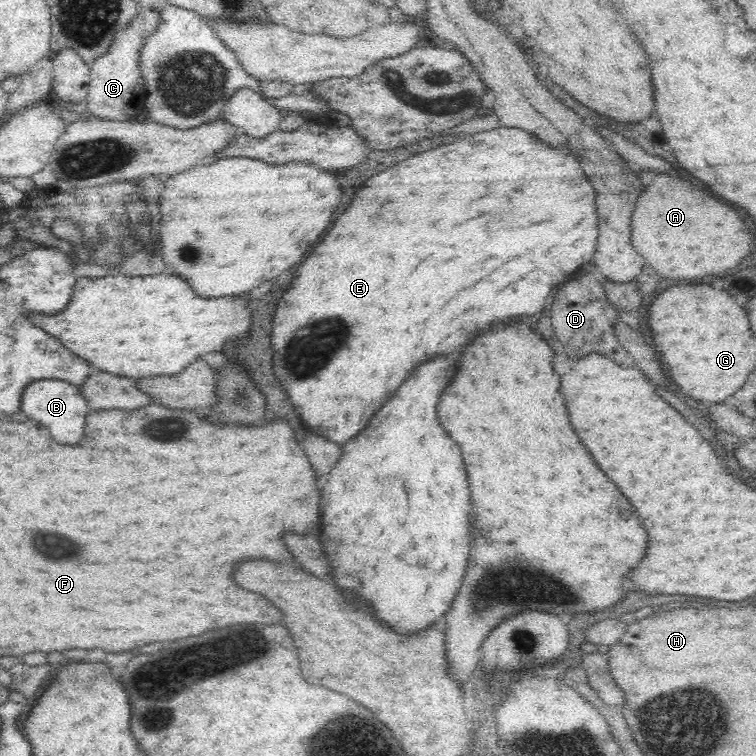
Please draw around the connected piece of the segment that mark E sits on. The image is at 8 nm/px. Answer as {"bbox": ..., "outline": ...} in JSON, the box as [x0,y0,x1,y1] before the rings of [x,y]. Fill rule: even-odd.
{"bbox":[272,128,598,444],"outline":[[[496,128],[496,130],[472,134],[472,136],[468,136],[466,140],[458,140],[458,142],[452,142],[452,144],[448,144],[448,146],[438,146],[438,148],[434,148],[434,150],[430,150],[430,152],[424,152],[424,154],[418,154],[418,156],[414,156],[414,158],[408,158],[408,160],[404,160],[404,162],[400,162],[400,164],[396,164],[396,166],[392,166],[392,168],[388,168],[388,170],[384,170],[384,172],[380,172],[380,174],[368,178],[368,180],[366,180],[366,186],[356,192],[356,198],[354,198],[352,204],[346,208],[346,212],[342,214],[342,218],[338,218],[336,224],[334,224],[334,228],[330,228],[330,232],[324,236],[324,242],[322,242],[322,244],[314,250],[314,254],[302,264],[298,278],[292,282],[292,286],[288,288],[288,292],[284,294],[284,298],[280,300],[280,304],[278,304],[278,308],[276,308],[274,330],[272,330],[274,372],[276,372],[278,380],[280,380],[280,384],[286,388],[290,400],[294,402],[294,408],[296,408],[296,404],[298,404],[298,414],[302,416],[302,418],[300,418],[302,424],[306,424],[312,432],[318,432],[318,434],[326,436],[326,438],[332,440],[332,442],[346,444],[352,436],[356,436],[360,430],[366,428],[366,424],[372,420],[372,414],[374,414],[388,398],[394,396],[394,392],[398,390],[398,386],[408,378],[408,374],[410,374],[420,362],[424,362],[424,360],[430,358],[430,356],[436,356],[436,354],[450,354],[450,352],[462,348],[468,340],[476,338],[480,332],[486,332],[488,326],[491,327],[494,320],[498,320],[499,324],[503,324],[505,322],[502,322],[502,320],[506,320],[506,318],[510,318],[510,316],[518,316],[518,314],[538,314],[538,312],[542,310],[542,306],[546,304],[548,294],[550,294],[558,284],[562,284],[570,274],[574,274],[576,270],[580,270],[582,266],[586,266],[586,264],[590,264],[590,262],[594,260],[596,242],[598,242],[598,212],[596,212],[596,194],[594,194],[594,188],[592,188],[592,184],[588,182],[588,178],[584,176],[584,170],[582,170],[580,162],[578,162],[578,160],[574,158],[574,154],[570,154],[570,150],[564,148],[564,146],[552,148],[552,146],[544,144],[540,138],[534,138],[532,134],[528,134],[526,130],[520,130],[520,128]]]}

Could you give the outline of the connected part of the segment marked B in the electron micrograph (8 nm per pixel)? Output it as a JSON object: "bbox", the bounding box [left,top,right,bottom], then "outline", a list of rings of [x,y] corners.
{"bbox":[20,380,89,446],"outline":[[[38,380],[26,386],[21,399],[20,410],[28,419],[46,427],[57,443],[76,446],[82,440],[86,416],[89,414],[82,389],[63,380]]]}

